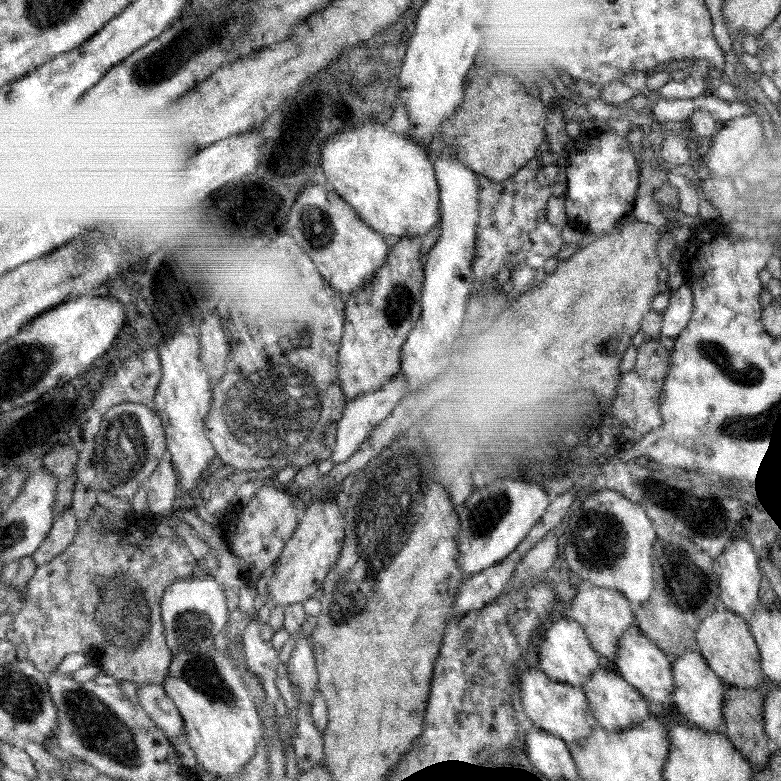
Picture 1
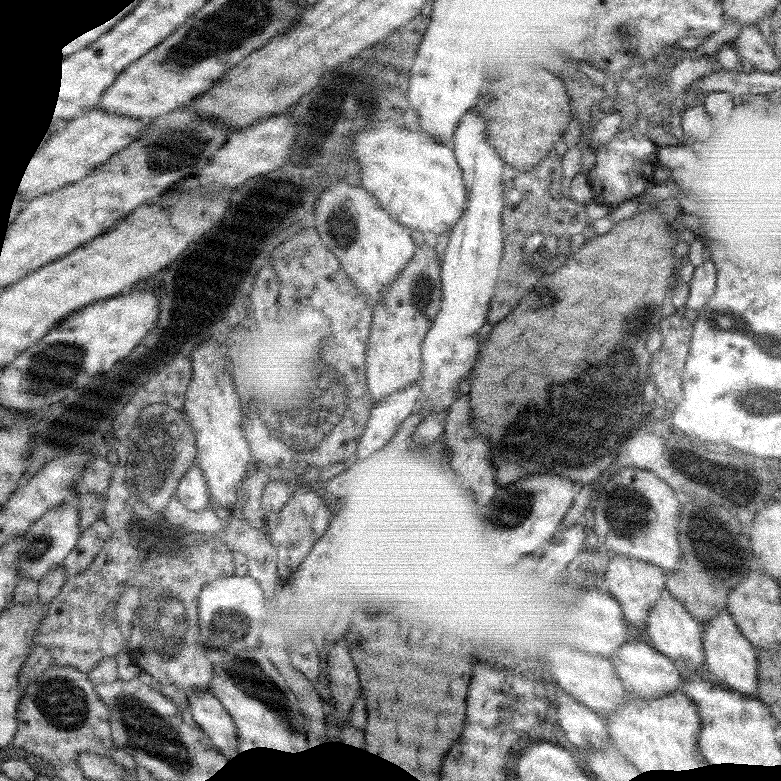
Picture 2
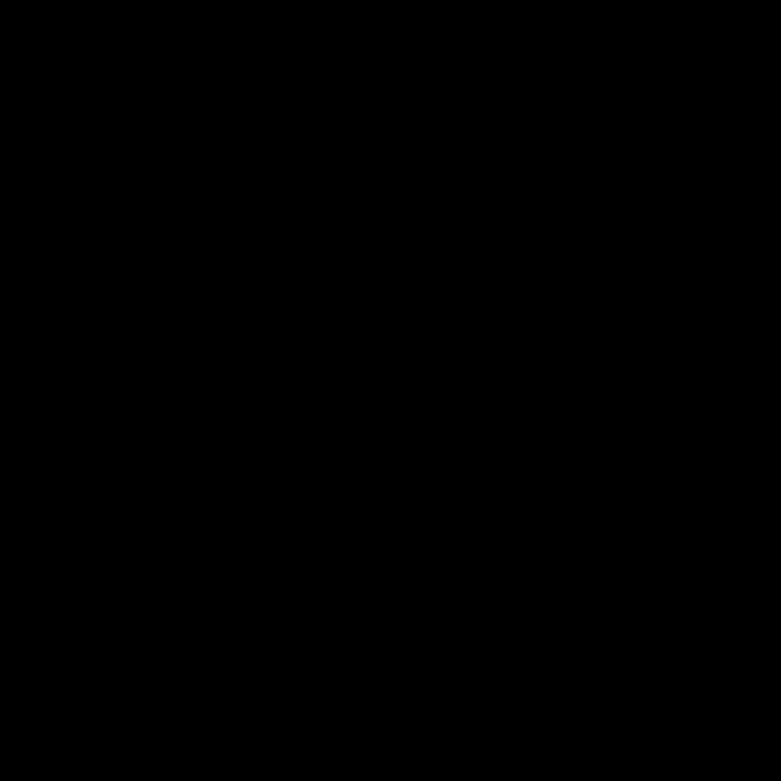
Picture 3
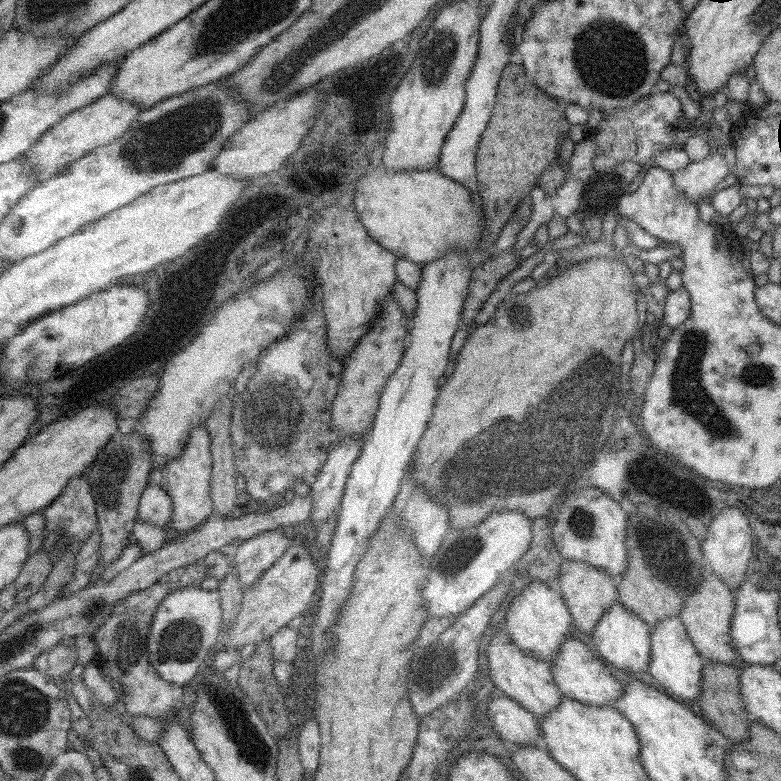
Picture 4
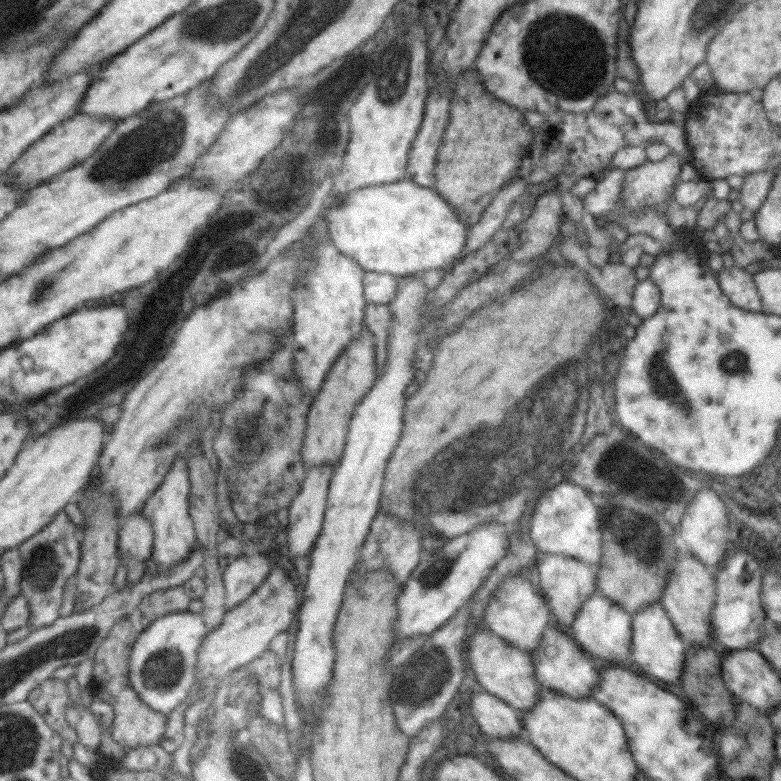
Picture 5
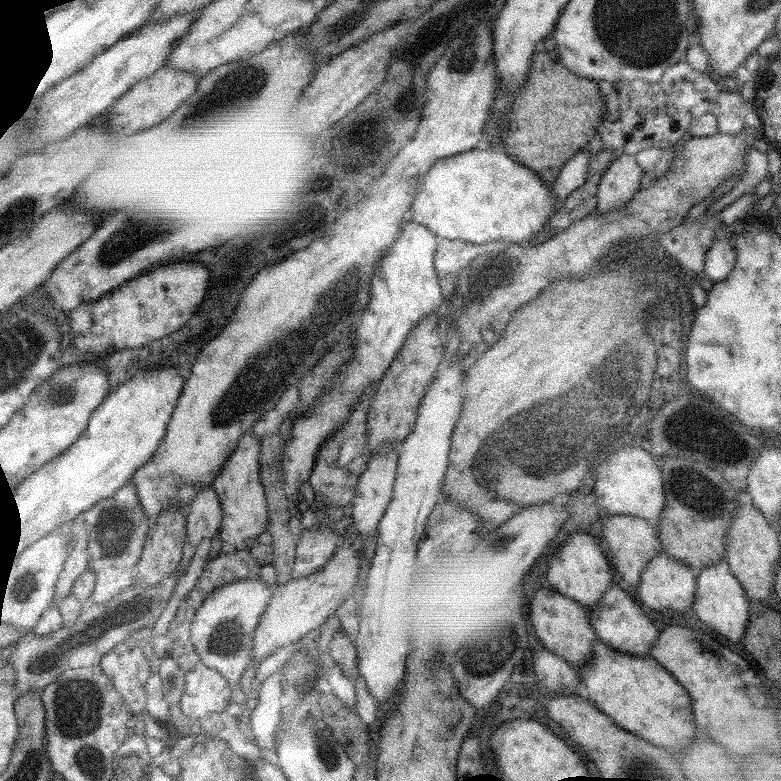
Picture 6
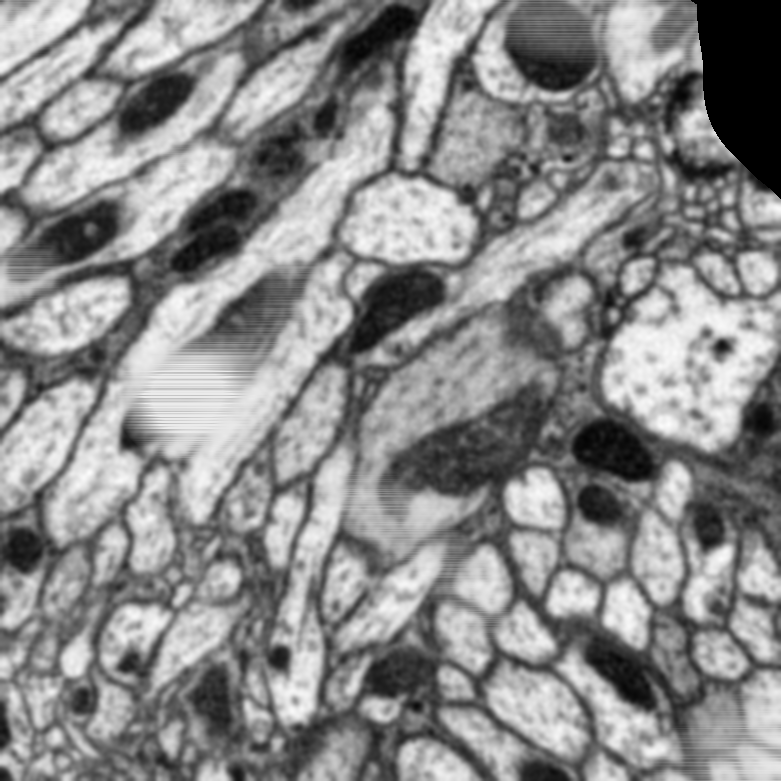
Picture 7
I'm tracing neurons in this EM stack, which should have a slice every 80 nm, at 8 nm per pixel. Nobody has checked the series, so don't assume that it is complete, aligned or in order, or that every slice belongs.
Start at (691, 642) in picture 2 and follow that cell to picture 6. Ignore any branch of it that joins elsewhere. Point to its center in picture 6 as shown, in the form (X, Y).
(667, 588)

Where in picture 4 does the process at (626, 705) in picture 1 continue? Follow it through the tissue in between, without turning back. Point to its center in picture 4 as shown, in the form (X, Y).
(581, 677)

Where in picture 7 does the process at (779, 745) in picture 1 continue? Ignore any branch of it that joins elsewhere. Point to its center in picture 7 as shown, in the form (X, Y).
(716, 655)

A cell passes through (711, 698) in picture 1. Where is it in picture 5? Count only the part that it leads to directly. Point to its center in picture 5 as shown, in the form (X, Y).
(656, 649)

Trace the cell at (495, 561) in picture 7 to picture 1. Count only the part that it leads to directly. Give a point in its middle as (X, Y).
(564, 653)

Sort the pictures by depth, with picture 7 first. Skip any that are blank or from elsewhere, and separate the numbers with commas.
7, 6, 5, 4, 2, 1

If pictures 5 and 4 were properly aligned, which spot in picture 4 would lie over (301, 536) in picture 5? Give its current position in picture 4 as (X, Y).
(319, 522)

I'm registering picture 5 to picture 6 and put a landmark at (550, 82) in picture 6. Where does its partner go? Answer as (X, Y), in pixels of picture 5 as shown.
(477, 117)

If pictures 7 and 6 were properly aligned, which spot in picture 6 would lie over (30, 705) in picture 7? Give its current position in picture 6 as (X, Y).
(121, 690)

